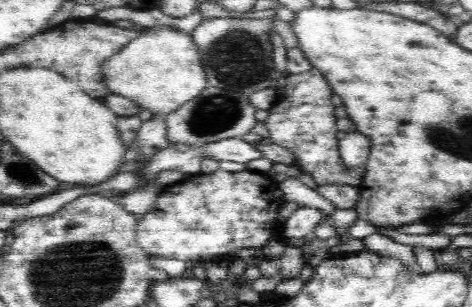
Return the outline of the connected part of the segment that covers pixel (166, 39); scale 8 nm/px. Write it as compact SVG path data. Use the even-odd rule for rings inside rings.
M153 26L139 31L137 38L103 63L101 70L110 93L128 98L151 114L166 117L208 88L200 61L199 49L190 33L168 26Z

